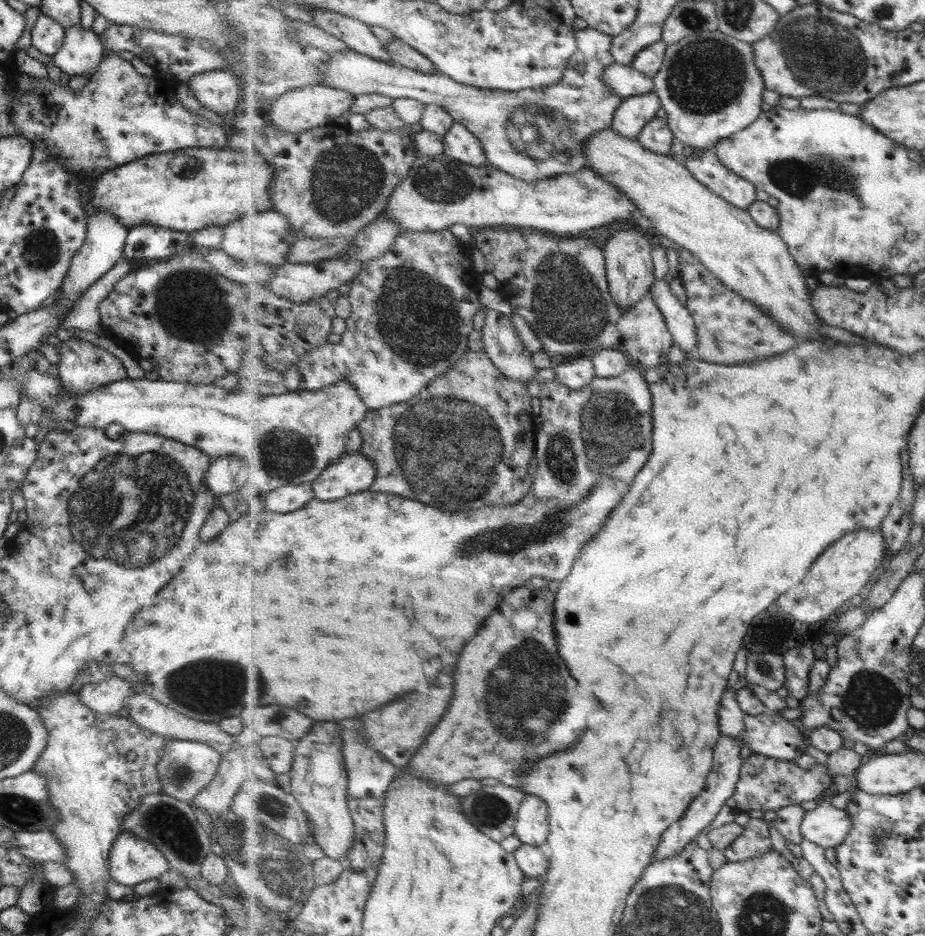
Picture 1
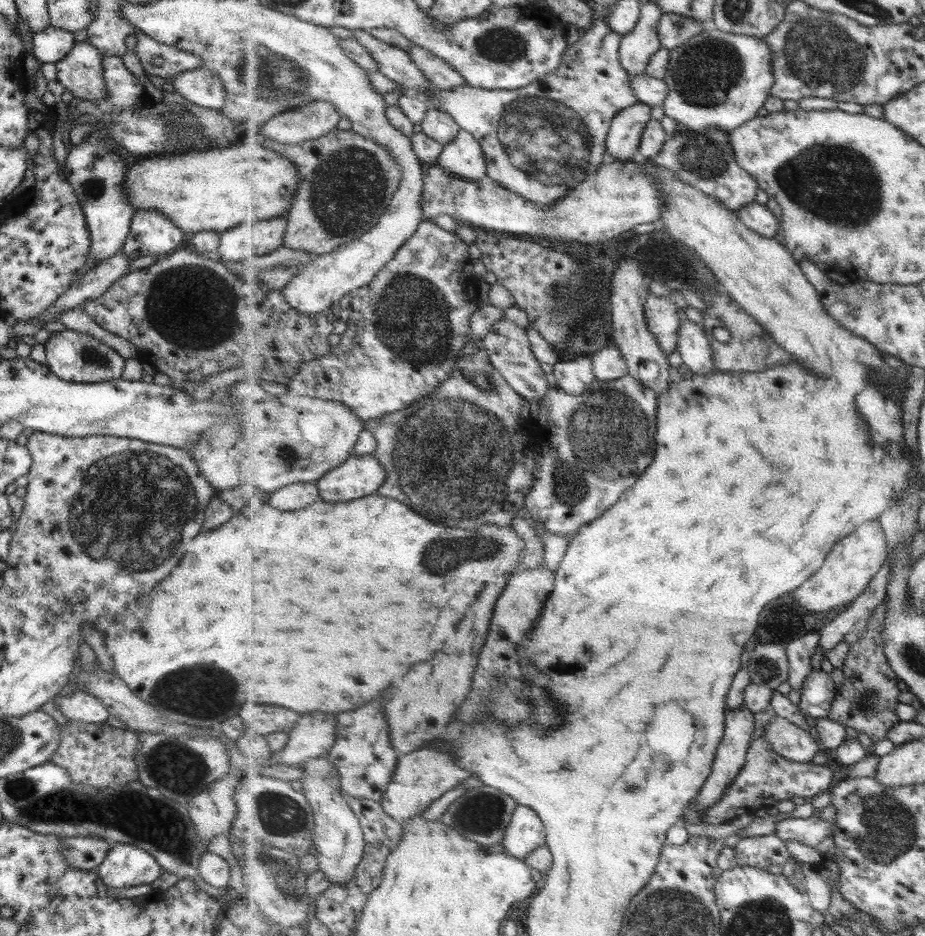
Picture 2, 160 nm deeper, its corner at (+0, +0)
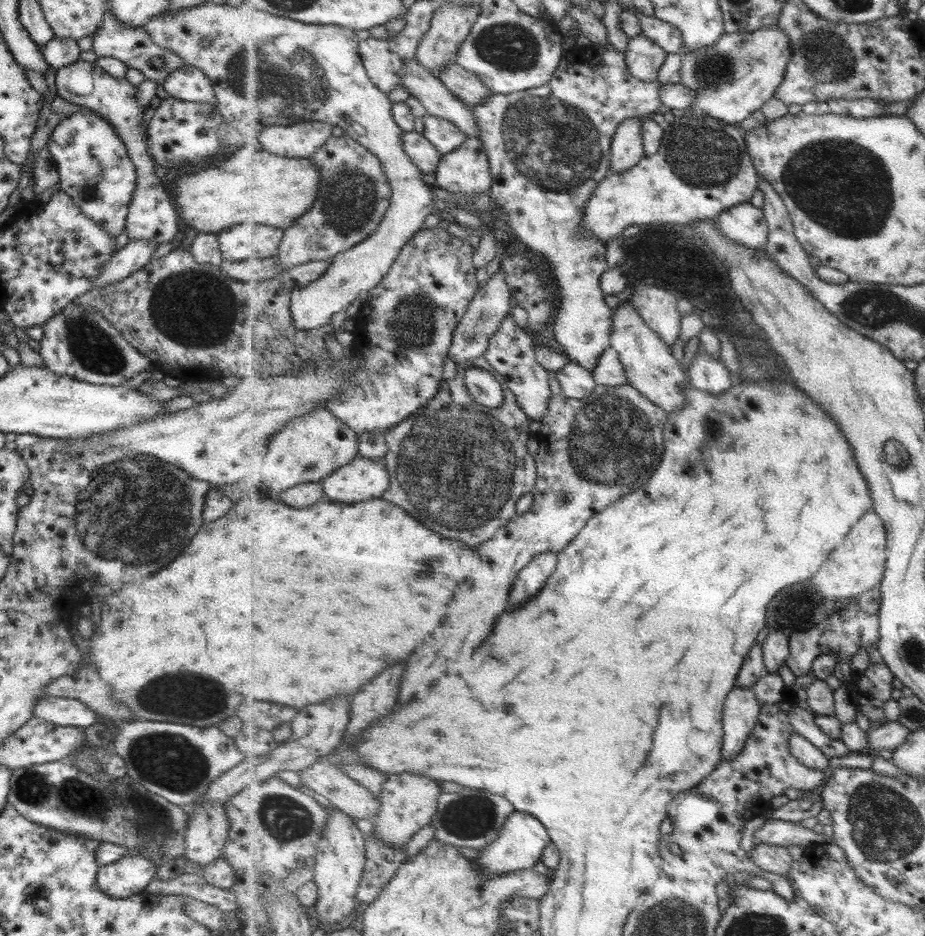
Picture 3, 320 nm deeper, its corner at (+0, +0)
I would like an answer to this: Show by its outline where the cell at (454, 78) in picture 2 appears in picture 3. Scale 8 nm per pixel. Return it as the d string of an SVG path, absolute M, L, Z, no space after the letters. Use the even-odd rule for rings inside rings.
M450 62L437 74L443 84L465 105L475 107L483 103L492 90L483 81L457 62Z

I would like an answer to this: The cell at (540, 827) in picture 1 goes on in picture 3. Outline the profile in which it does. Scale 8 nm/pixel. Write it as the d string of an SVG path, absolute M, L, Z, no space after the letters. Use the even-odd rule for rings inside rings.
M516 810L505 821L499 838L486 849L482 849L474 861L482 866L486 876L501 876L515 870L531 869L537 862L541 862L542 854L551 841L548 828L540 819L527 812Z

